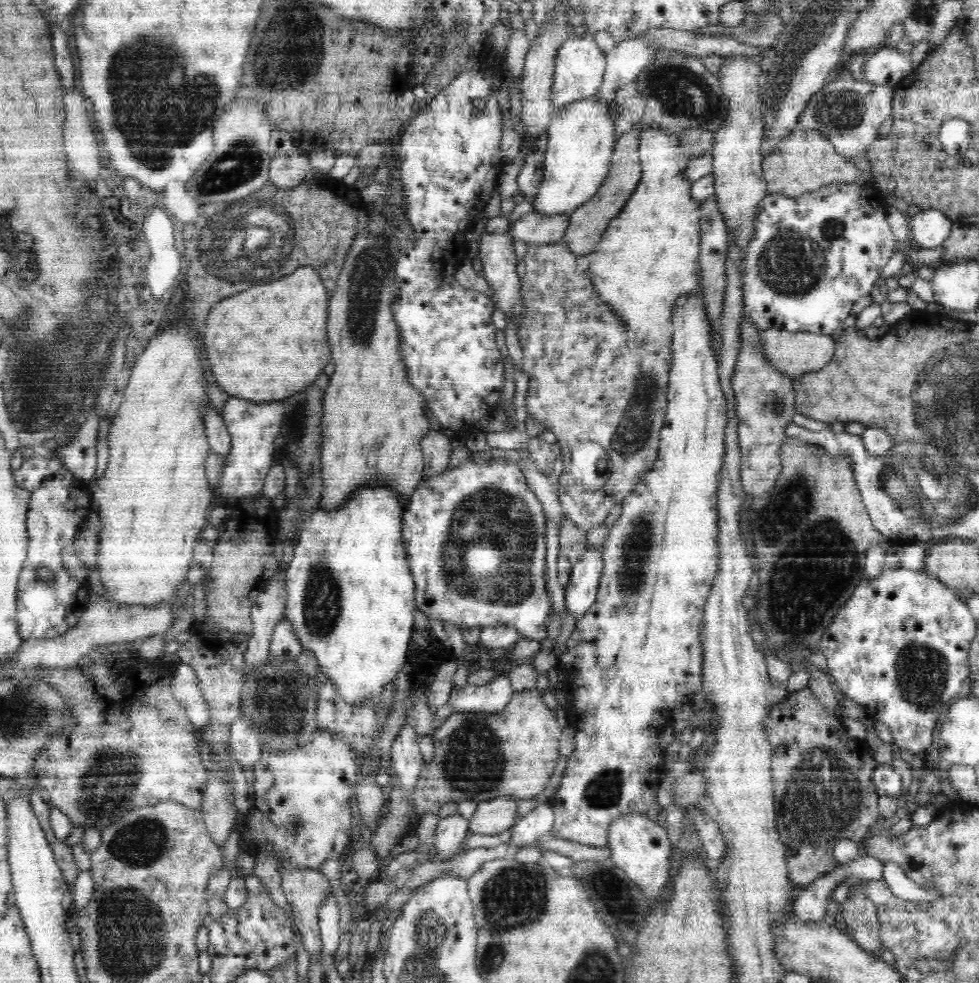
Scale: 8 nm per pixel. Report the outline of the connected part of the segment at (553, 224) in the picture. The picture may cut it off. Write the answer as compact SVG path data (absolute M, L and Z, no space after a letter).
M530 211L509 226L506 234L527 245L559 243L569 223L570 214L542 216Z

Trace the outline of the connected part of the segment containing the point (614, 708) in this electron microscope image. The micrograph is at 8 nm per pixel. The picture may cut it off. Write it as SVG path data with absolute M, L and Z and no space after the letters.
M701 287L696 288L696 292L682 294L672 314L675 332L670 338L671 370L668 379L667 409L664 426L660 432L658 456L652 463L648 474L645 474L635 486L634 492L631 492L630 496L627 496L621 502L622 513L614 522L601 550L603 569L596 600L586 610L586 614L575 624L575 629L567 641L567 651L562 656L557 657L557 664L555 665L556 669L560 669L564 673L565 681L558 682L558 684L565 692L565 697L568 698L569 709L566 718L568 719L568 726L574 728L576 735L574 737L575 749L567 760L567 766L562 773L562 780L560 780L560 787L548 801L554 815L550 835L587 846L608 847L610 824L623 815L642 814L652 818L654 823L658 823L657 817L661 807L657 801L657 790L663 780L659 770L664 764L662 749L659 745L660 733L667 726L673 726L673 708L678 705L691 704L696 691L703 690L704 649L702 649L702 639L700 639L700 628L702 628L704 606L706 606L706 600L710 596L714 578L718 574L718 511L716 510L718 497L716 497L716 494L718 494L718 482L720 482L720 472L722 472L722 464L724 464L725 428L728 426L728 411L726 411L726 397L719 383L719 362L711 345L712 325L708 321L706 311L704 311Z

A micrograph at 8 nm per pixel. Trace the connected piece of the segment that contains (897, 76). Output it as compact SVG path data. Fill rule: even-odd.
M890 44L877 48L864 64L868 82L893 88L912 72L910 53L903 53Z

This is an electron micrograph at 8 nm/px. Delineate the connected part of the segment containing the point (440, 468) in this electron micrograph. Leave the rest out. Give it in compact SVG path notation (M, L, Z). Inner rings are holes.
M431 429L426 434L421 445L424 461L421 480L434 478L450 466L451 440L452 437L445 431L435 432Z

